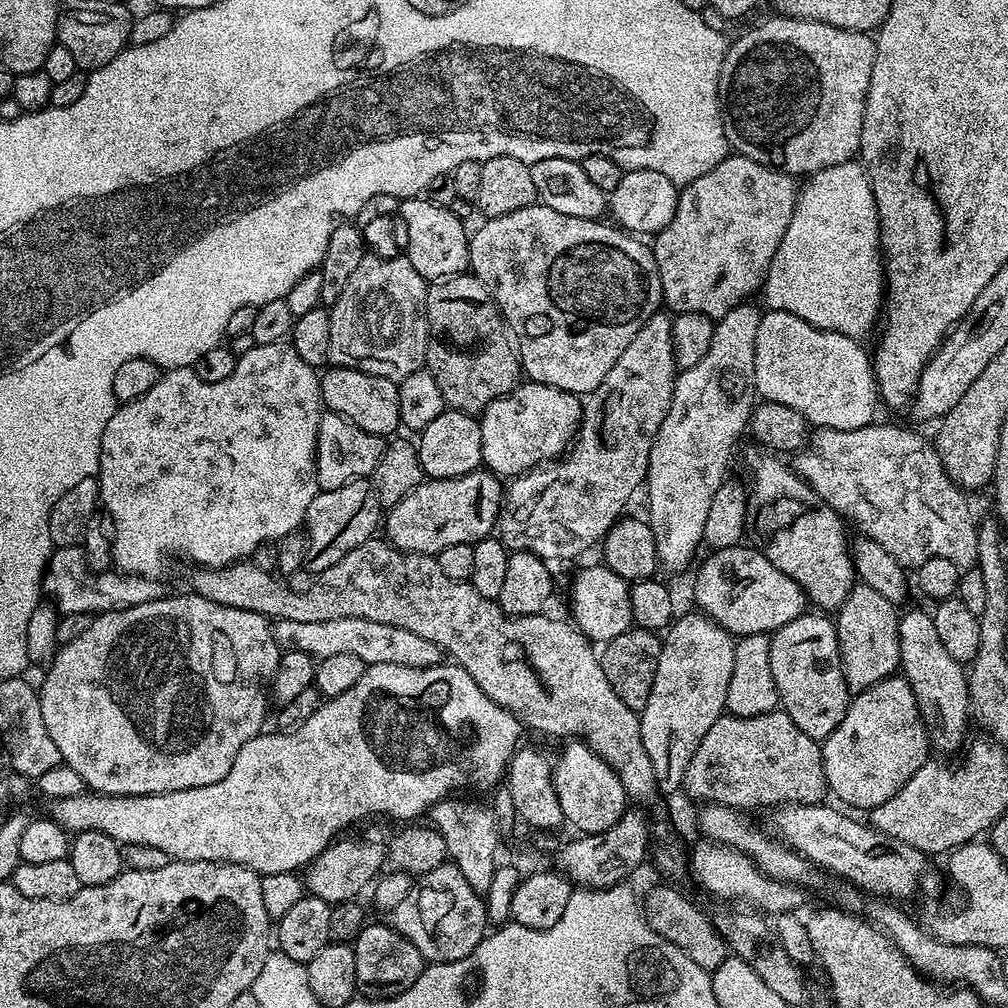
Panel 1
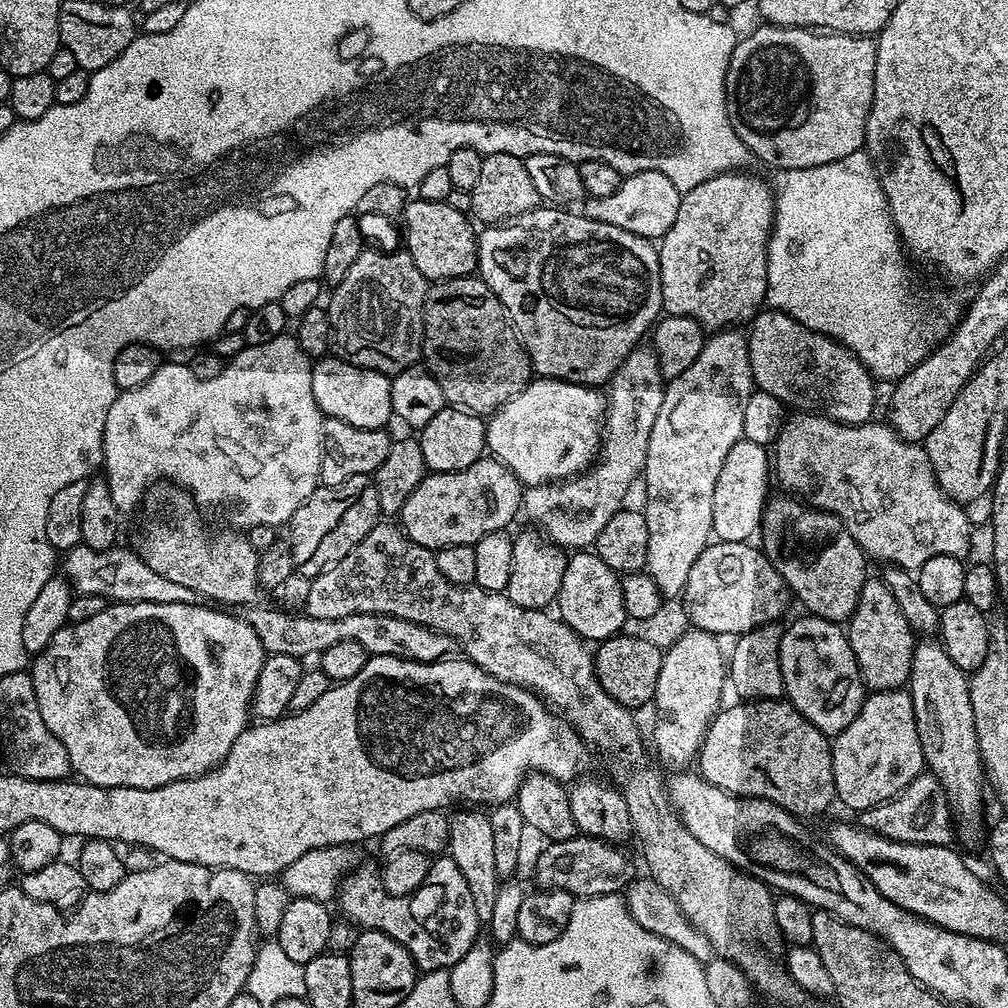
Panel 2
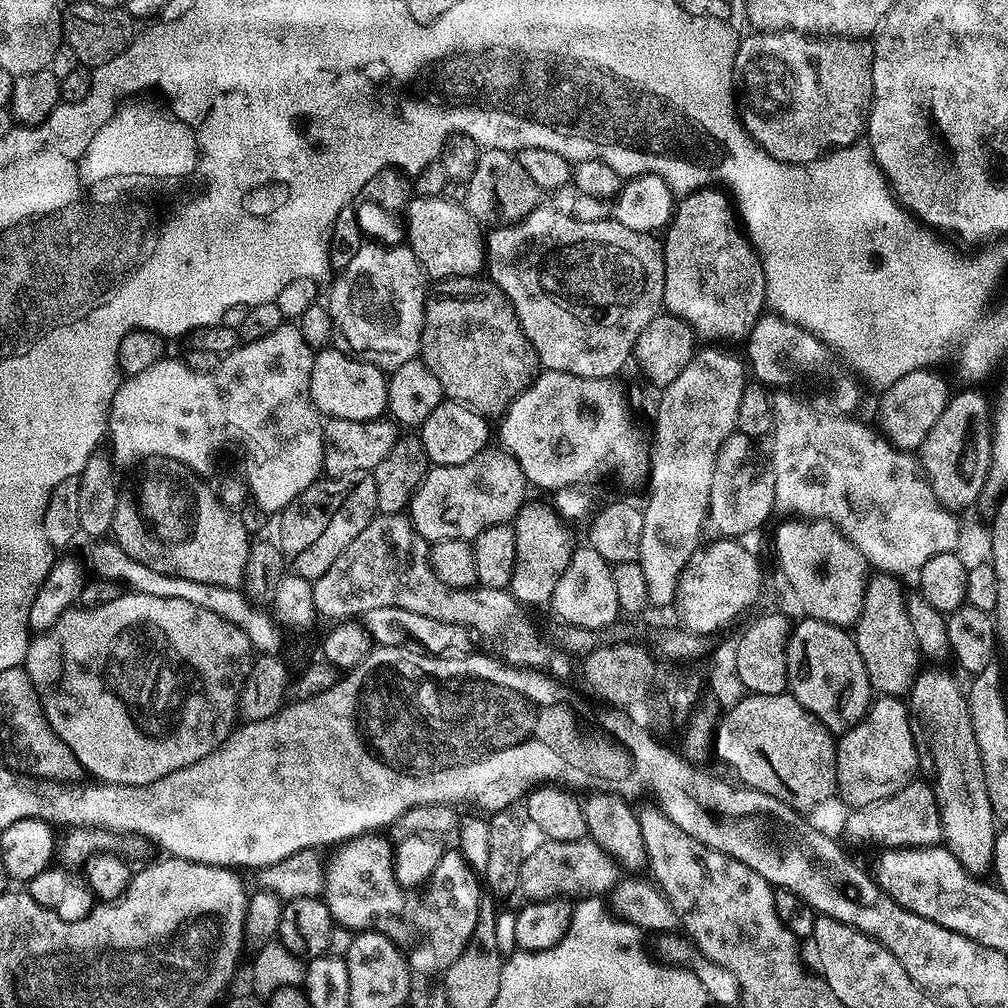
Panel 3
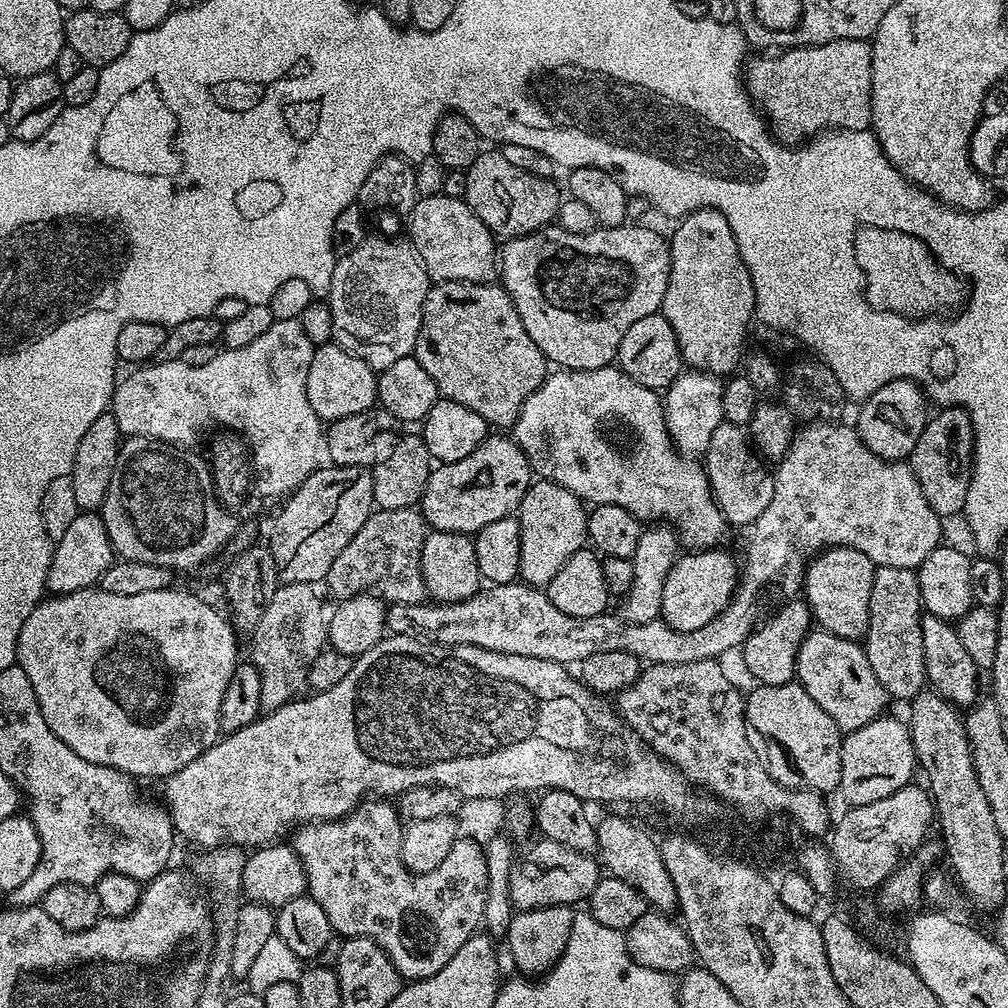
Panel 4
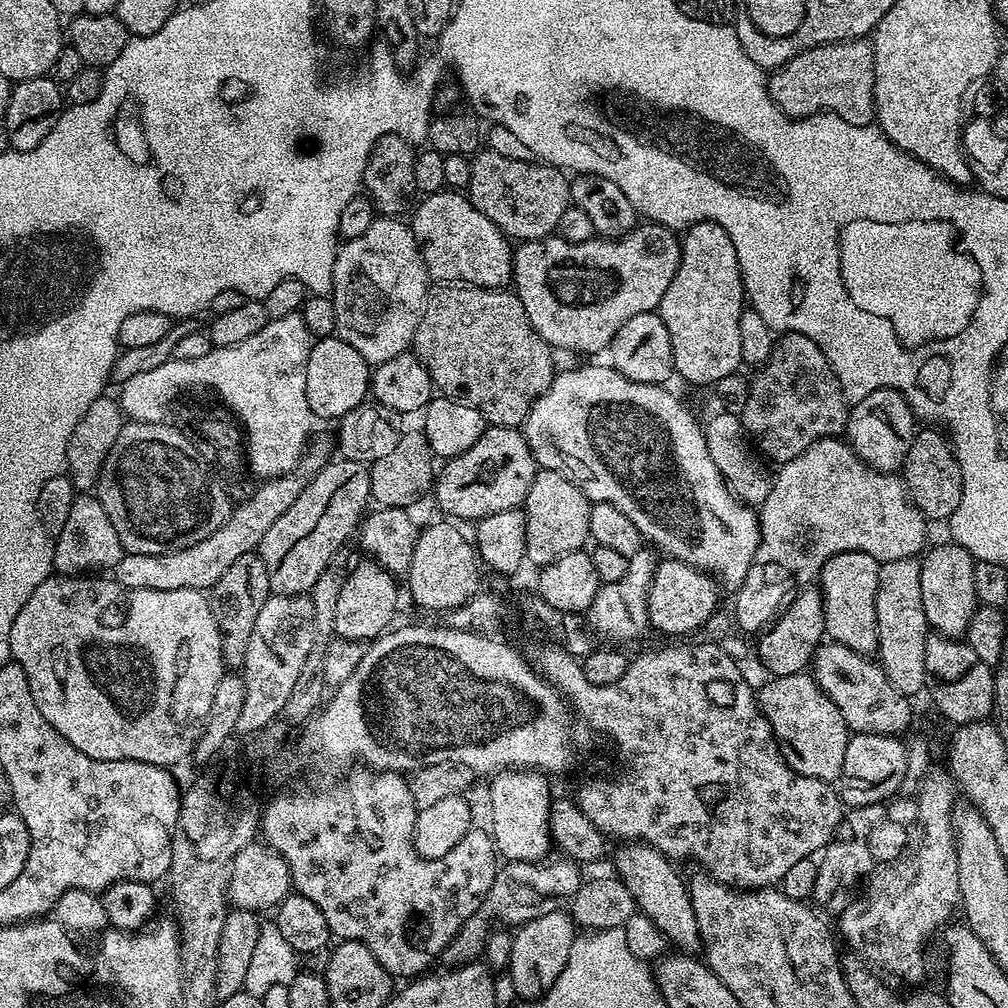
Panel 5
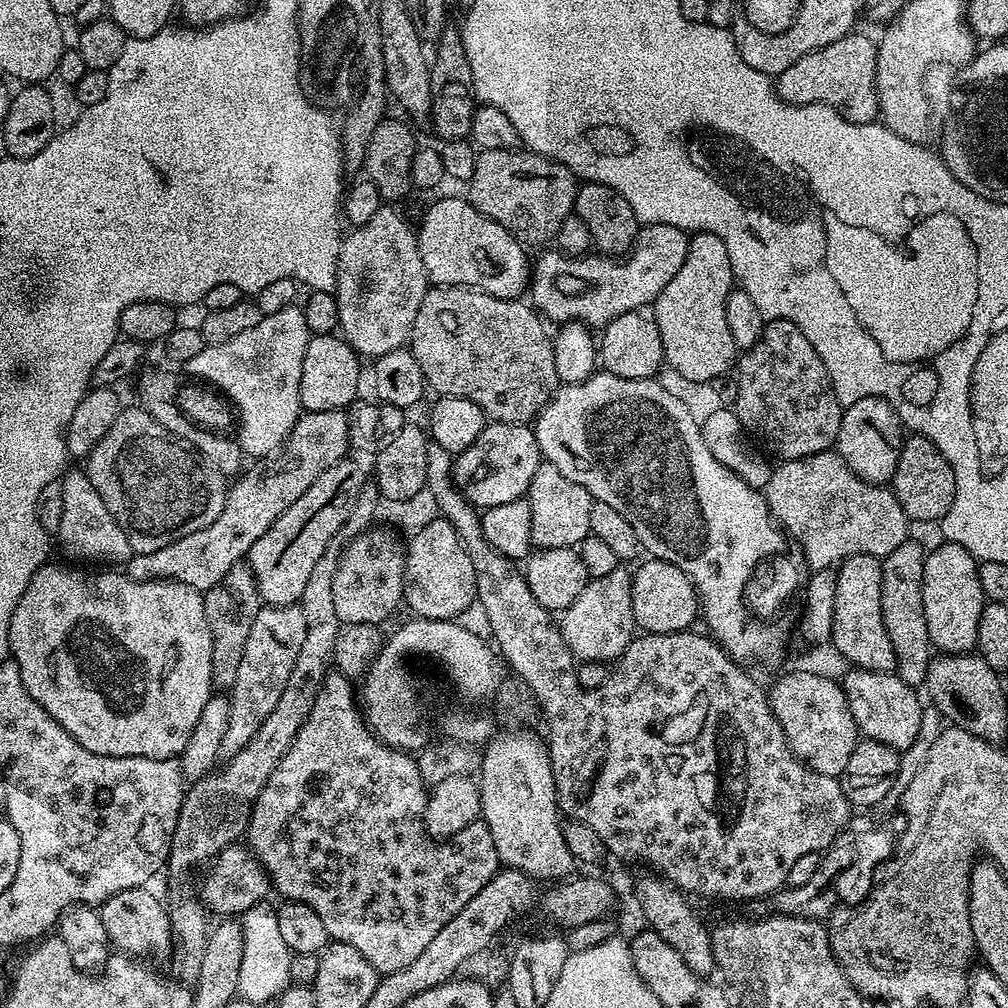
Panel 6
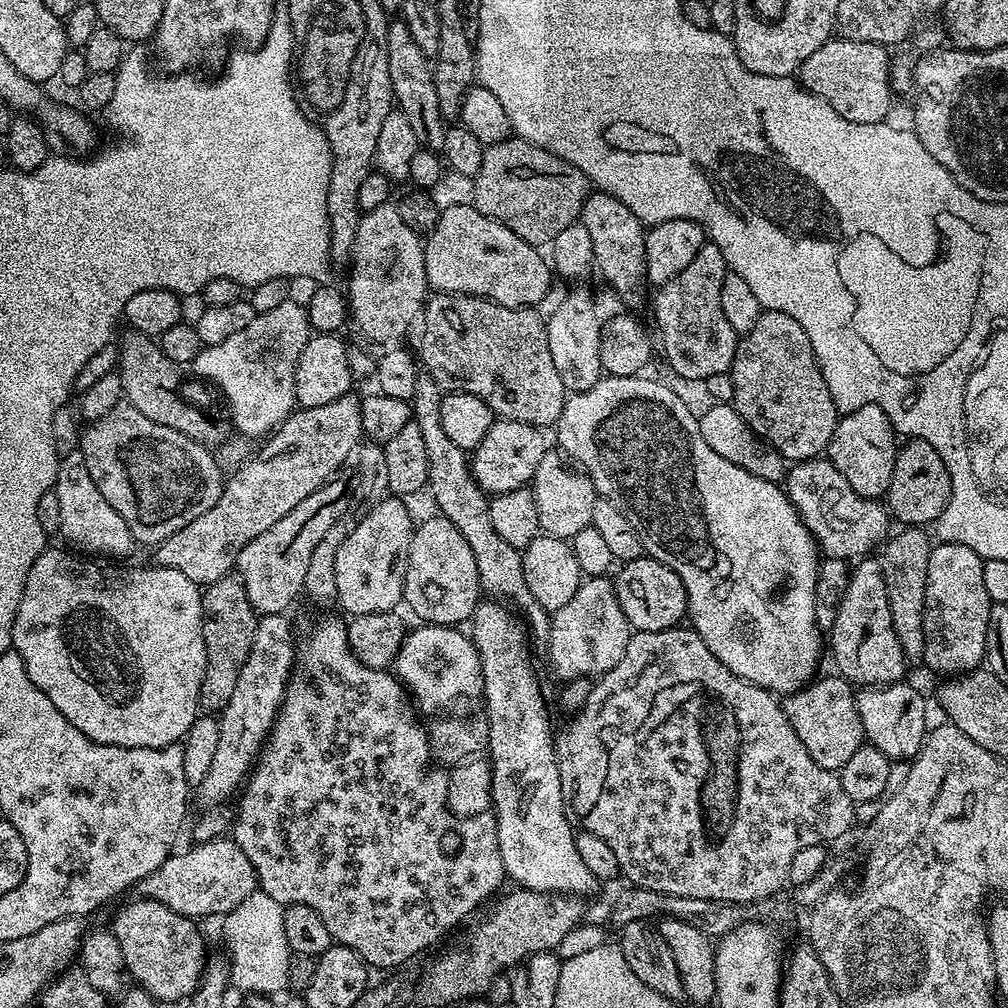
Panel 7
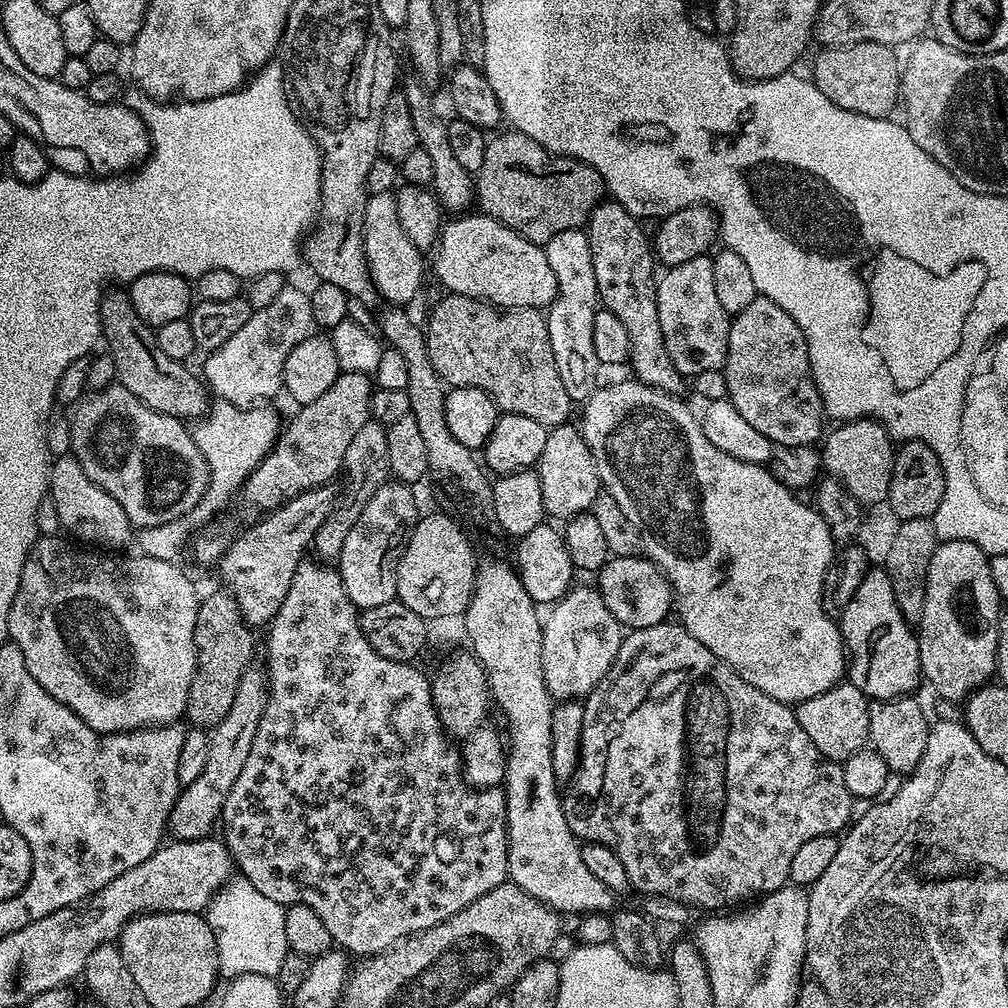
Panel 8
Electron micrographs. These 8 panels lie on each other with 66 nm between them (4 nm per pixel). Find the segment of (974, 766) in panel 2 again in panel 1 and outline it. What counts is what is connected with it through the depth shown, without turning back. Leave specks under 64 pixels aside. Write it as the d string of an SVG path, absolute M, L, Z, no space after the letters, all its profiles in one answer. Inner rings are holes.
M912 608L900 616L899 671L914 690L920 707L920 719L928 729L929 745L940 752L956 752L960 747L961 751L969 739L968 673L965 665L950 658L949 652L942 647L938 630L934 630L931 611L923 612L920 608Z

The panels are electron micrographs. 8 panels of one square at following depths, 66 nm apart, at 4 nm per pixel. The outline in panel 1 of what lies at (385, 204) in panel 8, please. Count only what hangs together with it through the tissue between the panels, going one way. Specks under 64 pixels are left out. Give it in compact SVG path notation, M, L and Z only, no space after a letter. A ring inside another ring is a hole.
M365 254L358 262L358 270L350 277L350 282L338 294L330 306L330 354L328 364L337 368L357 368L366 374L381 376L387 380L402 381L410 374L425 367L424 359L428 349L428 318L424 303L428 300L429 281L414 270L407 255L380 257Z

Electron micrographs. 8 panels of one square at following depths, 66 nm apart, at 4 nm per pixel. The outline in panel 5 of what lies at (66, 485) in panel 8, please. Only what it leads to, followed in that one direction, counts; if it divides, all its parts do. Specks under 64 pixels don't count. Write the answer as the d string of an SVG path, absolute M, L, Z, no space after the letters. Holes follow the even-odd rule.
M92 494L77 495L76 501L70 506L70 515L66 517L66 526L62 526L62 530L55 533L54 536L53 569L66 576L96 574L99 573L99 568L114 569L123 556L125 556L124 547L122 542L118 542L118 534L114 531L114 525L110 522L110 518L106 518L106 510L102 510L102 502Z

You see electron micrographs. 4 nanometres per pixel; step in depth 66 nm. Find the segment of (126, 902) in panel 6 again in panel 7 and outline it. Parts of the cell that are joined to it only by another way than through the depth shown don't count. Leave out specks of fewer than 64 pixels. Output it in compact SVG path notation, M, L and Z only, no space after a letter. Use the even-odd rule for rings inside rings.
M135 898L129 904L124 904L116 912L116 917L110 923L110 931L118 938L118 946L122 946L122 958L124 959L124 966L129 977L132 976L137 985L143 988L144 991L151 994L153 1000L163 1002L163 1000L177 1000L183 1002L196 991L196 987L200 984L200 975L204 973L204 963L206 961L206 951L204 952L204 936L196 929L197 921L190 916L183 916L174 910L170 910L166 906L162 906L157 900L150 900L147 898Z

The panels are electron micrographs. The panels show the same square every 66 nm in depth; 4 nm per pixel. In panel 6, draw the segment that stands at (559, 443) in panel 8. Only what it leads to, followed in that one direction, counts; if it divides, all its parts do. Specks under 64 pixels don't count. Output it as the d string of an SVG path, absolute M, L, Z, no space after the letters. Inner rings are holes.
M541 462L538 470L534 470L526 499L530 506L532 543L537 549L576 548L590 534L592 495L578 486L578 482L570 482L558 466Z

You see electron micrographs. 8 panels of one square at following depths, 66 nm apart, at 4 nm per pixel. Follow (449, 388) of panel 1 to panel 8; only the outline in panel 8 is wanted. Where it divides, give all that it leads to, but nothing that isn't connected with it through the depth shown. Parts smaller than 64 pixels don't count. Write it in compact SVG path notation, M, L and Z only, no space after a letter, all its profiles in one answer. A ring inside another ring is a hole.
M444 294L437 302L426 323L424 341L434 370L445 385L452 388L477 388L496 403L501 413L526 414L534 422L542 422L551 430L569 423L572 412L572 396L569 385L564 384L554 362L554 350L550 346L545 313L539 308L498 308L485 300Z

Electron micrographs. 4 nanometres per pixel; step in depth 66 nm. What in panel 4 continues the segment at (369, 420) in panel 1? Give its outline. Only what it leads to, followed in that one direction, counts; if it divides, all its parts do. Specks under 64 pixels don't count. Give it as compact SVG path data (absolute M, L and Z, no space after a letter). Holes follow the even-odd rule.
M329 342L316 348L314 358L310 362L310 374L306 374L306 398L310 398L310 406L314 406L314 414L318 414L321 421L350 418L350 414L362 414L377 403L376 378L377 373L366 362L362 362L362 358L350 354L335 342Z

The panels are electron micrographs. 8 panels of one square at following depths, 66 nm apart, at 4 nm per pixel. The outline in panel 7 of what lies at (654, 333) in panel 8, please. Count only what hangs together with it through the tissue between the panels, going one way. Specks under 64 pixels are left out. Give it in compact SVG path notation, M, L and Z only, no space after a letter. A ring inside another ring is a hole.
M599 190L589 191L580 211L579 222L586 226L593 246L593 265L608 279L608 284L620 295L620 300L636 308L644 300L646 289L646 246L644 245L645 225L618 198Z

